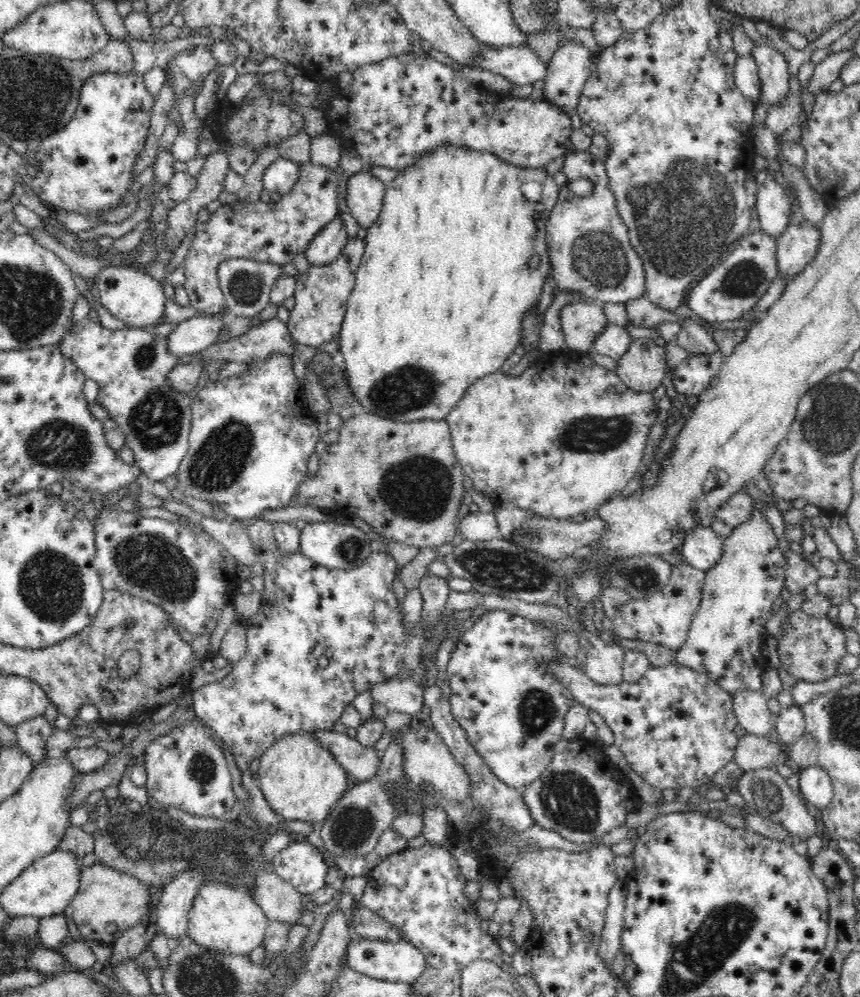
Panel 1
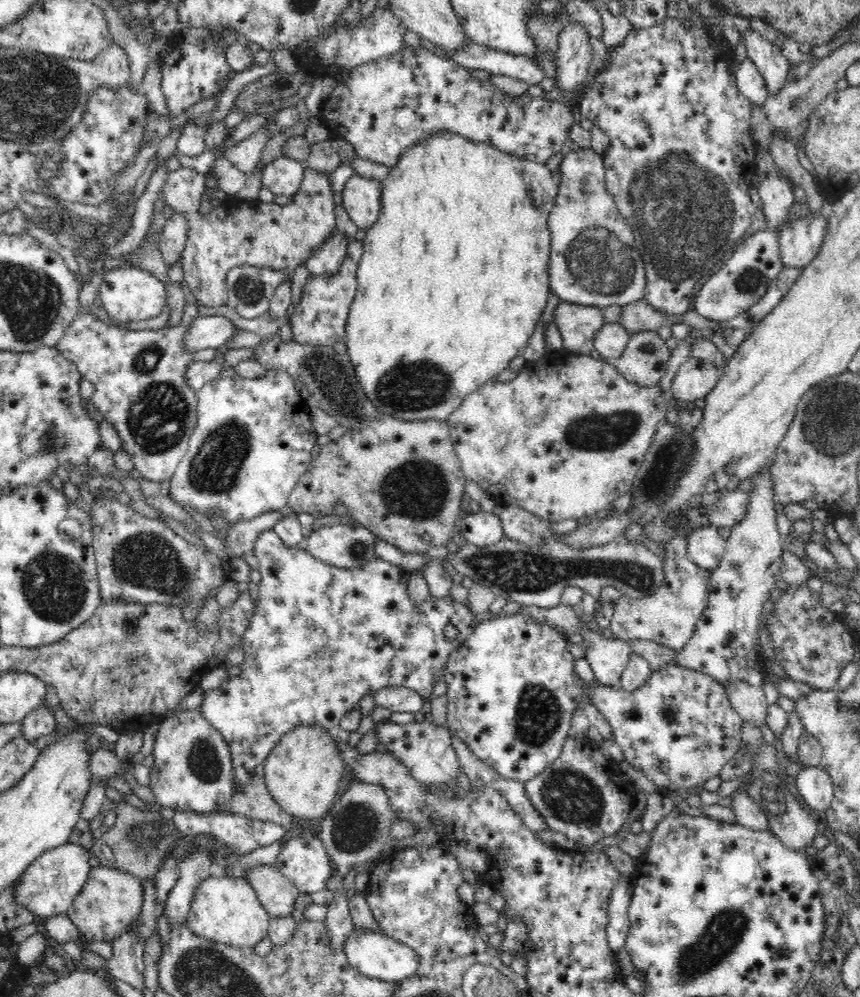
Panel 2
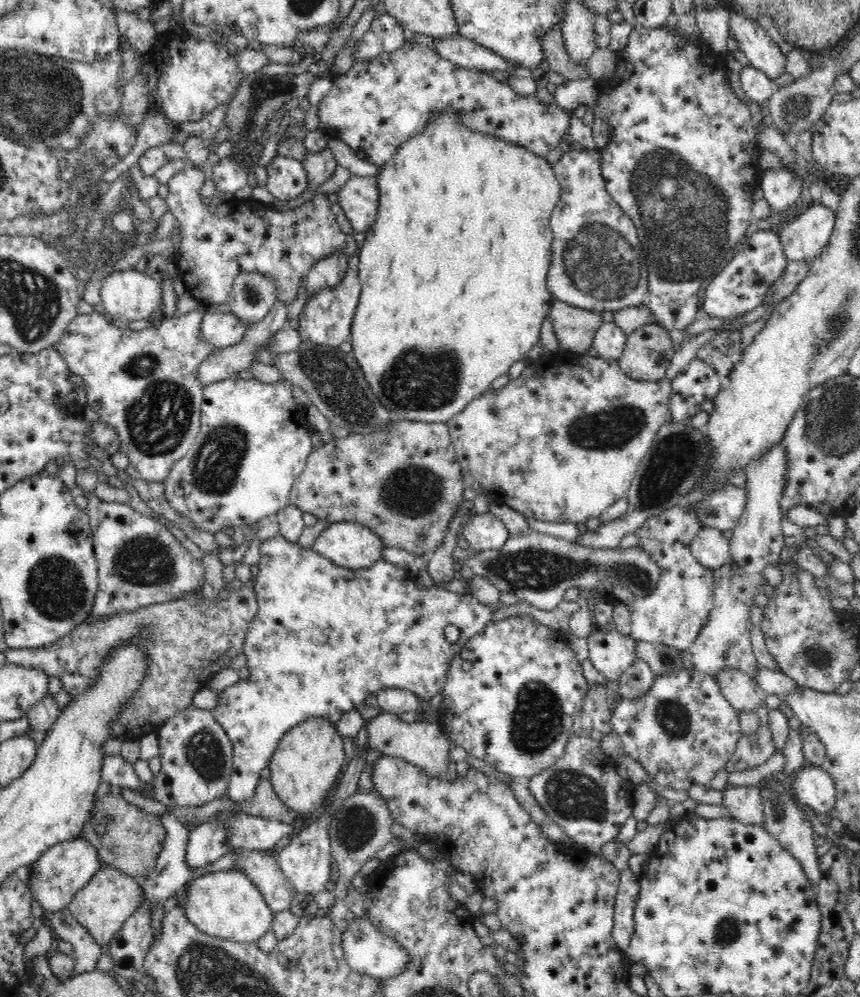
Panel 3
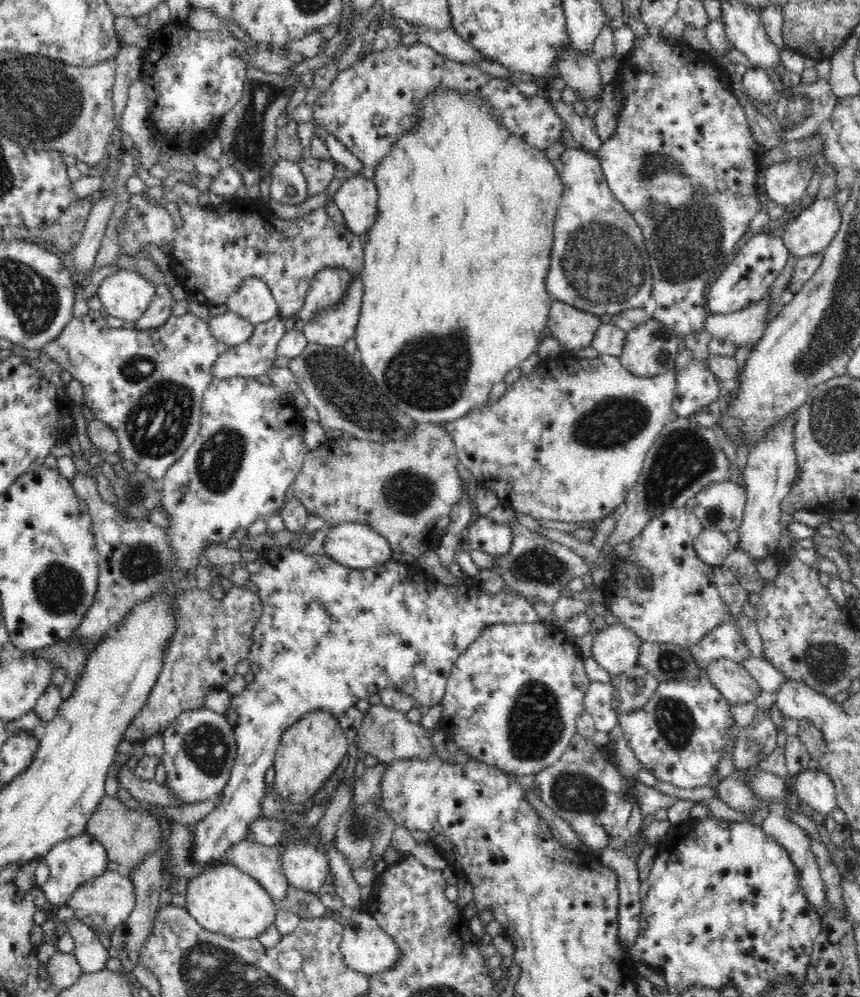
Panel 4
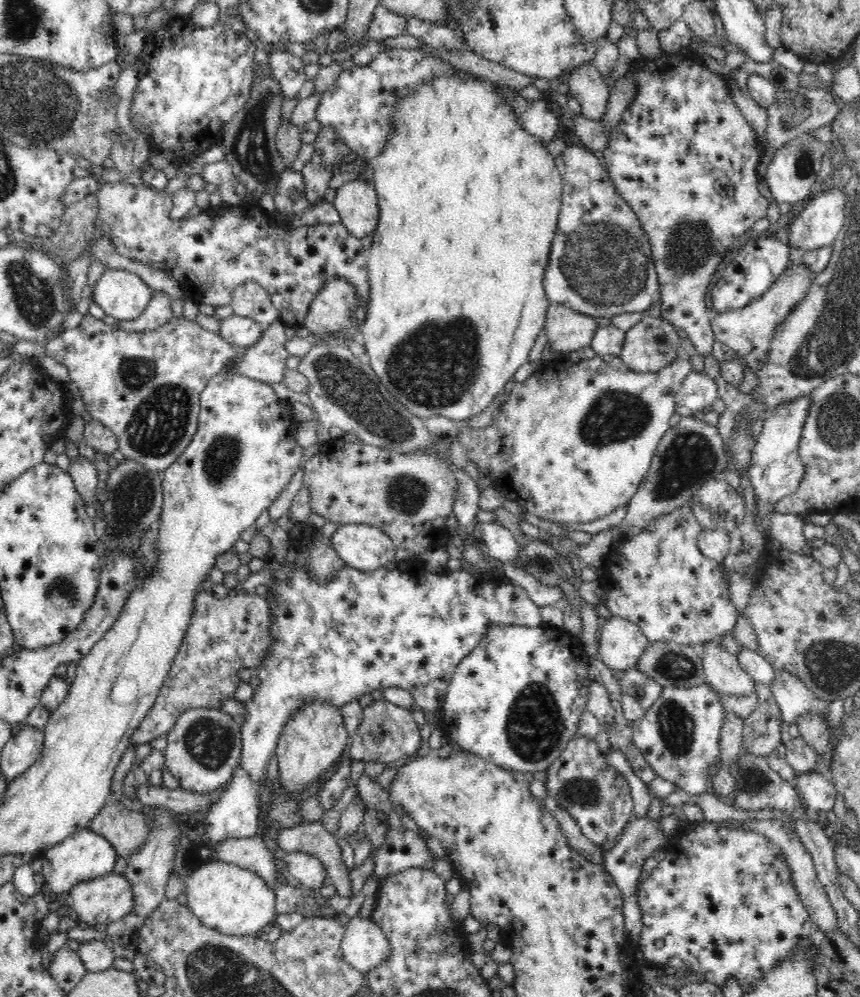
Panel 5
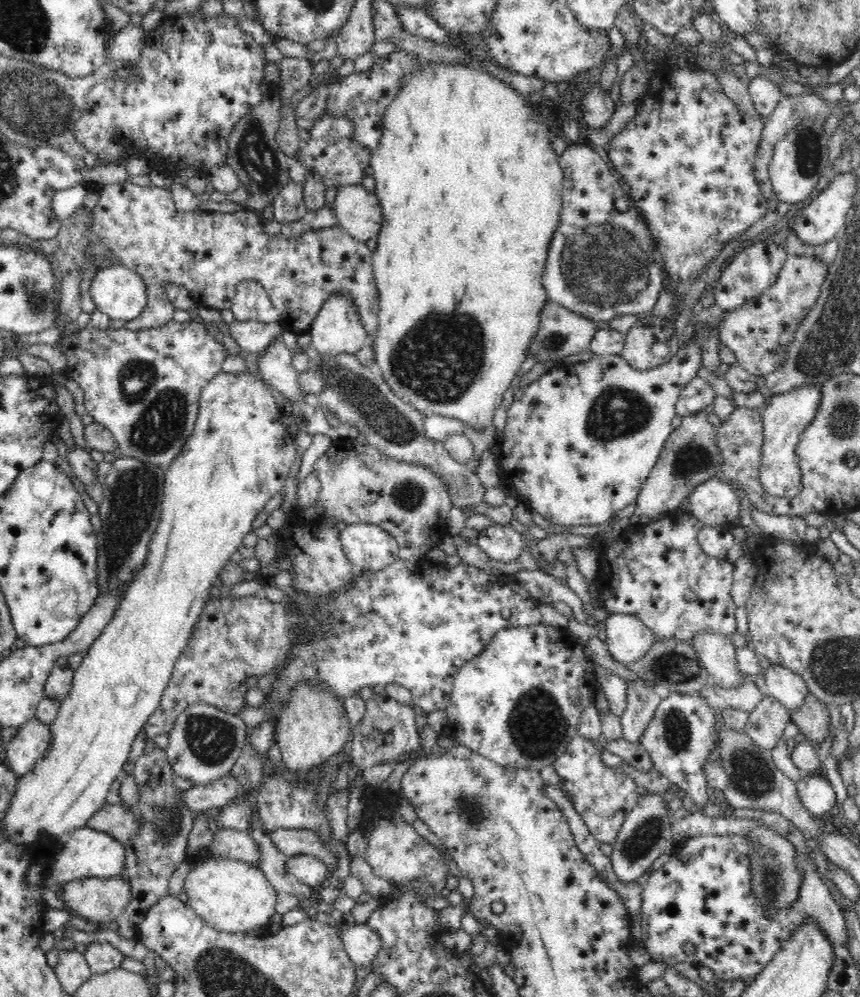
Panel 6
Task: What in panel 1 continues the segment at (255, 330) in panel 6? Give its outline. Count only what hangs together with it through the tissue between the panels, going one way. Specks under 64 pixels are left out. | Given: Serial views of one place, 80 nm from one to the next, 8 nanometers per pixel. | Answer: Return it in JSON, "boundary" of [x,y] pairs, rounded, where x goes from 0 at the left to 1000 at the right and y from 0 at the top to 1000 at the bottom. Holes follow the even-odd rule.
{"boundary":[[[249,317],[222,318],[210,322],[194,337],[195,354],[210,358],[240,351],[242,347],[258,342],[256,330],[263,327],[257,319]]]}

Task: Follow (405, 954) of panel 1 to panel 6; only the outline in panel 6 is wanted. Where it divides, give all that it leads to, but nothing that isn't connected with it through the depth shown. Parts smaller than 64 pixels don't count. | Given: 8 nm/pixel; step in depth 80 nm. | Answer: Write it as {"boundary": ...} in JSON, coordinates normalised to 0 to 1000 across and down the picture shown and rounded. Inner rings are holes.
{"boundary":[[[428,926],[398,929],[395,938],[401,954],[416,971],[430,969],[444,951],[444,942]]]}

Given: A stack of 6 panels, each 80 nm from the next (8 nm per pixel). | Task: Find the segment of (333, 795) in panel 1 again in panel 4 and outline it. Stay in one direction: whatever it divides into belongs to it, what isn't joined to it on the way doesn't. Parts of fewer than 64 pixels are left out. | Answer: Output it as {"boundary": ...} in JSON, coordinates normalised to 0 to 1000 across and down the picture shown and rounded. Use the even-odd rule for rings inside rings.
{"boundary":[[[366,713],[358,715],[330,734],[317,764],[320,782],[316,785],[328,802],[340,806],[356,806],[367,794],[372,794],[379,782],[395,768],[406,750],[406,741],[395,731],[394,719],[384,715]]]}

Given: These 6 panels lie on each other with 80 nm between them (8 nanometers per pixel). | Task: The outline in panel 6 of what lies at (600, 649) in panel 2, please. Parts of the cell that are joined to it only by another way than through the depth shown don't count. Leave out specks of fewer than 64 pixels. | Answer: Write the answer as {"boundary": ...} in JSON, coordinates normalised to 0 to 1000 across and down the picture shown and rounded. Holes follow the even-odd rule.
{"boundary":[[[735,616],[709,617],[701,627],[700,640],[709,658],[727,667],[744,662],[763,642],[759,634]]]}

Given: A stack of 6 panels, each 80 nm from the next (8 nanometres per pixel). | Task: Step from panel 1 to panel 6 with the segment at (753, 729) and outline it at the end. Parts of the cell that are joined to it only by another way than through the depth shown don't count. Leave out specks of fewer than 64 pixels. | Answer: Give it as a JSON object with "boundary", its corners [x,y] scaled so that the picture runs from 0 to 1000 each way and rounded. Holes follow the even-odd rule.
{"boundary":[[[816,634],[805,640],[805,648],[829,684],[842,691],[860,689],[865,676],[858,674],[851,640],[834,634]]]}

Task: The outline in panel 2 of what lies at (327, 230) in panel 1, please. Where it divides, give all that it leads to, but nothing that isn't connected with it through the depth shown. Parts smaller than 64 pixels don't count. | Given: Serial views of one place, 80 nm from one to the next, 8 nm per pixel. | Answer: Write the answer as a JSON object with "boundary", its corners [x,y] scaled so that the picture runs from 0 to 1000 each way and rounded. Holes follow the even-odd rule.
{"boundary":[[[391,232],[381,243],[365,251],[365,255],[355,263],[360,277],[381,277],[391,275],[403,255],[406,239]]]}

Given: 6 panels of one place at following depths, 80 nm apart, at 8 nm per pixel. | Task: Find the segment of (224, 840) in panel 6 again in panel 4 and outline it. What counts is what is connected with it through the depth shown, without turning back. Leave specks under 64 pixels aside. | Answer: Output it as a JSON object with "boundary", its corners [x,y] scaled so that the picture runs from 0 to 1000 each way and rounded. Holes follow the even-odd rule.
{"boundary":[[[281,843],[265,851],[260,863],[299,883],[314,898],[319,909],[335,899],[337,887],[328,871],[322,848],[313,850]]]}

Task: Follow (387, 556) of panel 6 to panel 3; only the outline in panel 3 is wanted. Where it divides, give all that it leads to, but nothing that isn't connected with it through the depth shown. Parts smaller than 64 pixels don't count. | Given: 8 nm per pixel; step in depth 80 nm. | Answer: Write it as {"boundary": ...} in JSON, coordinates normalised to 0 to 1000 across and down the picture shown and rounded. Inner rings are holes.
{"boundary":[[[414,524],[385,525],[369,538],[362,551],[391,568],[428,570],[444,562],[445,542]]]}

